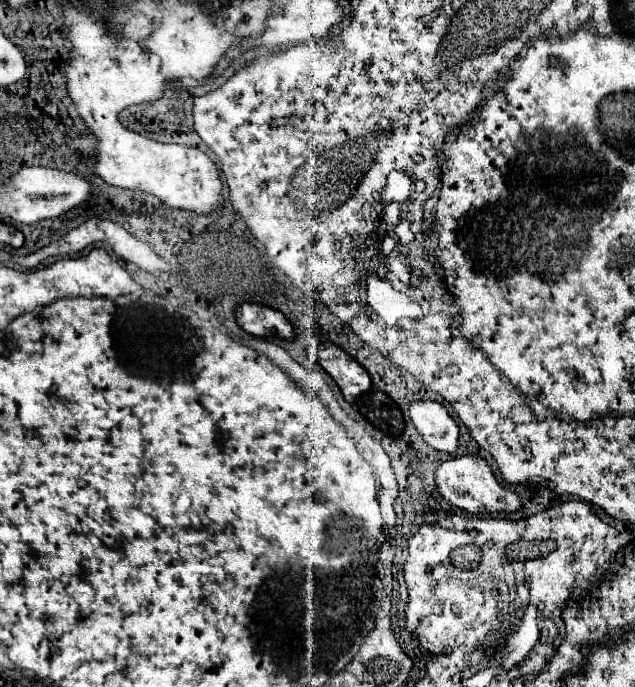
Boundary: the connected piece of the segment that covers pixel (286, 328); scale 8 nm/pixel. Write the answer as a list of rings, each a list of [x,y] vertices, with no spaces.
[[[244,304],[236,312],[236,318],[238,318],[238,324],[252,336],[260,336],[260,338],[278,336],[286,340],[292,340],[296,336],[288,318],[282,312],[276,312],[266,306]]]

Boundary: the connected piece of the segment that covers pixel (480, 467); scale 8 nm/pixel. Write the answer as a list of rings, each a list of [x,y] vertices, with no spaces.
[[[462,456],[442,462],[442,466],[436,470],[436,484],[440,494],[454,506],[470,512],[470,514],[500,514],[500,512],[518,512],[522,508],[522,498],[510,490],[498,484],[496,476],[492,474],[492,468],[486,464],[484,458],[478,456]]]

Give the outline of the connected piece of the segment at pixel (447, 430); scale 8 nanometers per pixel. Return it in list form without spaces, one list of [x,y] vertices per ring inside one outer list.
[[[416,400],[410,404],[410,420],[422,438],[436,450],[452,454],[458,448],[458,424],[446,408],[434,400]]]

